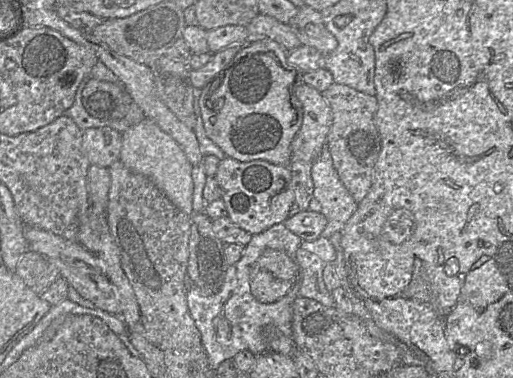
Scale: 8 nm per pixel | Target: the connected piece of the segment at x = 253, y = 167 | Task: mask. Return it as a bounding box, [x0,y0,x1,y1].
[214,157,295,235]

